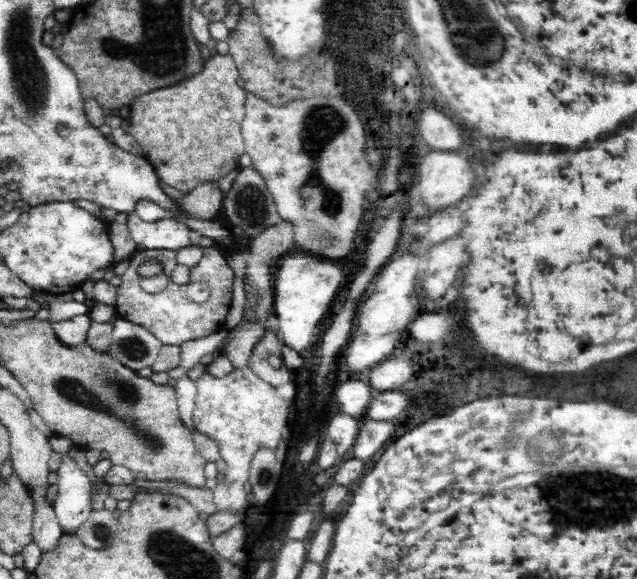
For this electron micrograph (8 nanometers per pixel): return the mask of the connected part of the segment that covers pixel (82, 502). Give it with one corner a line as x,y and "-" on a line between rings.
63,454
57,484
58,494
52,507
64,534
73,535
93,512
91,481
69,454

